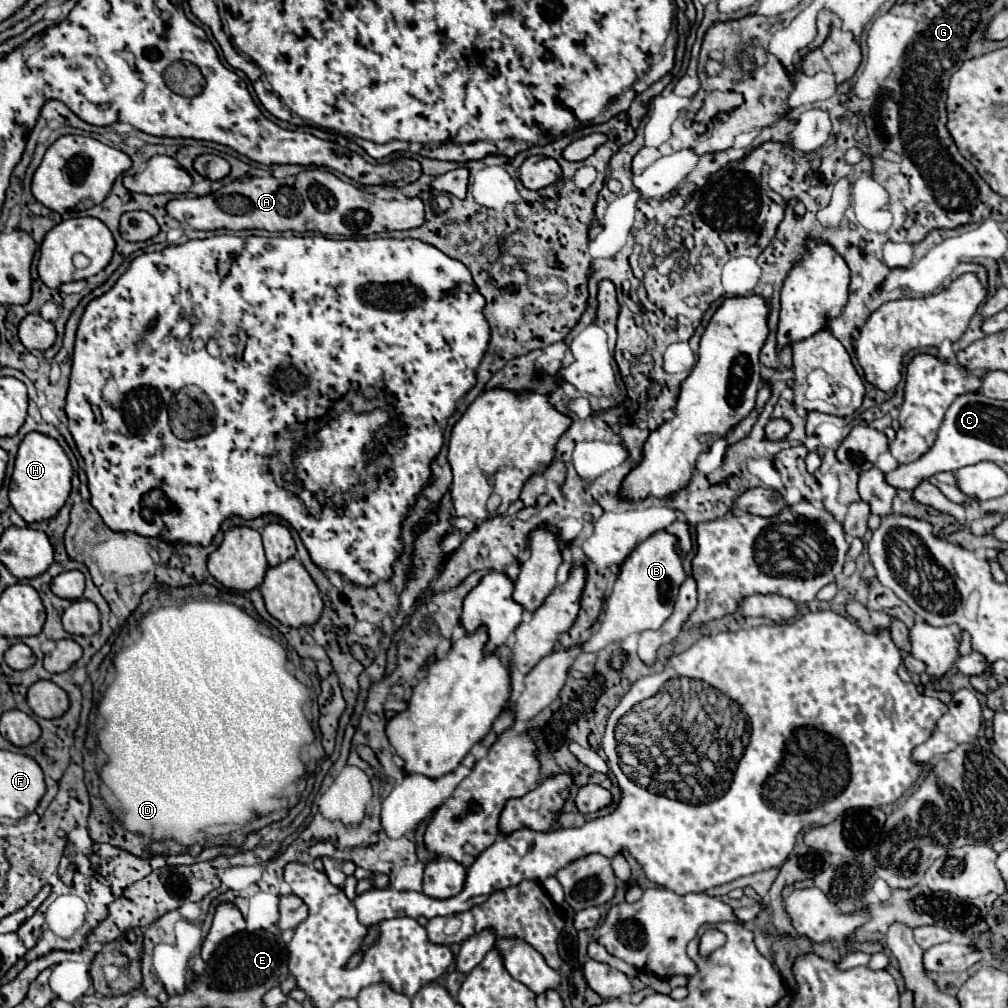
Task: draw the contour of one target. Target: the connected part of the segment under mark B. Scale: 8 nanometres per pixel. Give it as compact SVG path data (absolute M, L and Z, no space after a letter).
M655 532L645 542L641 542L635 552L623 562L605 606L605 620L599 632L583 642L583 652L601 652L605 648L615 648L631 634L639 634L643 630L657 630L663 626L663 622L673 612L679 586L687 578L681 556L675 550L675 542L675 536L671 536L669 532Z

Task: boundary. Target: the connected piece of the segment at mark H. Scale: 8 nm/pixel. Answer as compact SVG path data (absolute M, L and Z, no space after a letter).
M29 432L19 444L19 454L15 458L15 470L9 486L9 500L27 524L51 520L67 502L67 496L71 492L71 478L71 462L57 440L39 432Z

